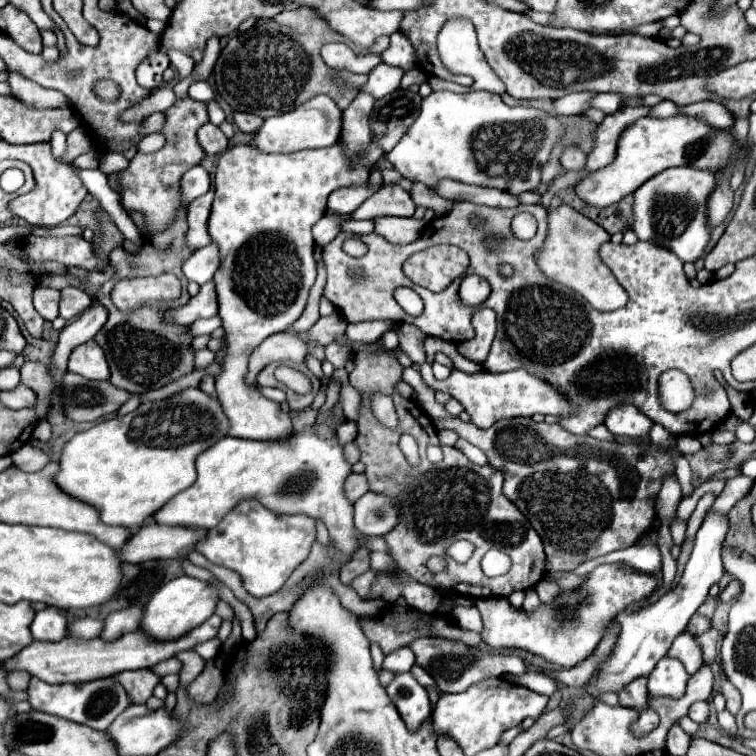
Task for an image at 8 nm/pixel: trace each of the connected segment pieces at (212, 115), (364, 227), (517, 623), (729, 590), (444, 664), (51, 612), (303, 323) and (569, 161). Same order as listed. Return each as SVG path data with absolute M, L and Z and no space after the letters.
M209 100L209 102L205 102L205 104L207 104L209 120L211 120L215 126L219 126L219 124L225 120L225 112L221 110L221 106L219 106L215 100Z
M347 220L341 226L343 232L351 232L351 234L371 234L373 232L373 222L371 220Z
M627 562L599 564L587 574L579 588L561 592L553 602L541 602L533 612L513 608L505 598L477 600L475 604L483 618L481 638L493 650L519 648L541 656L559 668L573 668L595 650L609 624L621 610L633 602L649 598L655 588L657 580L653 574L643 574Z
M731 580L731 582L729 582L729 584L727 584L723 590L721 590L719 600L721 600L721 602L731 602L731 600L735 600L735 598L737 598L739 590L741 590L739 580Z
M419 638L411 642L411 650L415 654L415 664L421 666L429 676L433 676L441 692L463 692L471 684L487 680L487 678L499 678L503 674L521 676L527 672L527 666L523 664L519 656L487 654L481 648L469 648L461 642L453 642L445 638Z
M45 608L37 612L31 624L33 640L41 642L59 642L65 638L65 632L67 632L67 620L65 616L59 614L57 608Z
M323 262L317 266L317 280L309 292L309 300L307 300L307 308L305 312L301 314L301 318L293 324L293 332L303 336L317 320L319 320L319 298L321 298L321 292L323 292L323 286L325 286L325 268L323 268Z
M569 146L561 154L561 166L565 170L581 170L585 160L587 160L587 154L583 154L583 150L579 150L579 146Z

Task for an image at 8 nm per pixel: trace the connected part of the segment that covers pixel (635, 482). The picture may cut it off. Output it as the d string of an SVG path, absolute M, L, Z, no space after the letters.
M459 418L435 420L437 428L455 430L461 438L469 440L481 448L493 468L503 472L505 484L503 494L529 518L531 526L537 530L545 546L545 566L547 574L571 572L581 562L605 556L613 550L633 546L639 536L655 526L655 510L651 498L659 492L663 476L675 470L671 456L679 450L671 448L653 448L635 442L599 442L591 436L577 436L563 430L559 424L533 422L531 418L511 418L499 420L491 428L481 430Z

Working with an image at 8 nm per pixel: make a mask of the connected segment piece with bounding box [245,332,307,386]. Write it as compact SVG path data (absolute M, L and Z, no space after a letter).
M289 332L273 334L267 340L263 340L249 356L249 370L245 376L245 382L255 386L257 374L271 362L303 362L307 354L307 344Z

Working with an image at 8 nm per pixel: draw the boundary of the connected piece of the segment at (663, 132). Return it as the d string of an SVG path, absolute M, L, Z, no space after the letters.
M645 116L623 130L617 142L615 160L607 164L607 168L599 168L587 174L581 182L577 182L575 192L589 206L607 208L619 202L621 198L625 198L627 194L633 194L649 178L673 166L707 168L711 172L725 170L725 166L735 160L733 144L735 144L735 138L731 132L715 130L697 118L675 116L675 118L661 120L661 118Z

